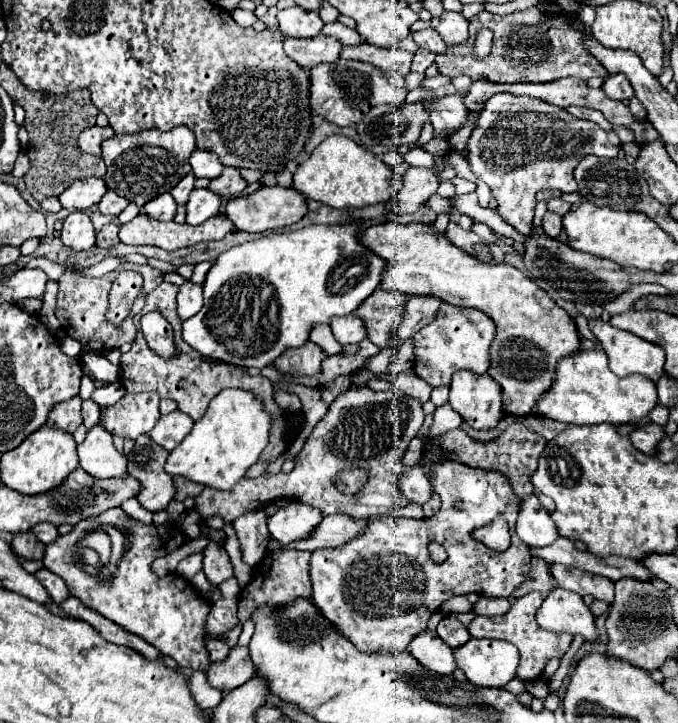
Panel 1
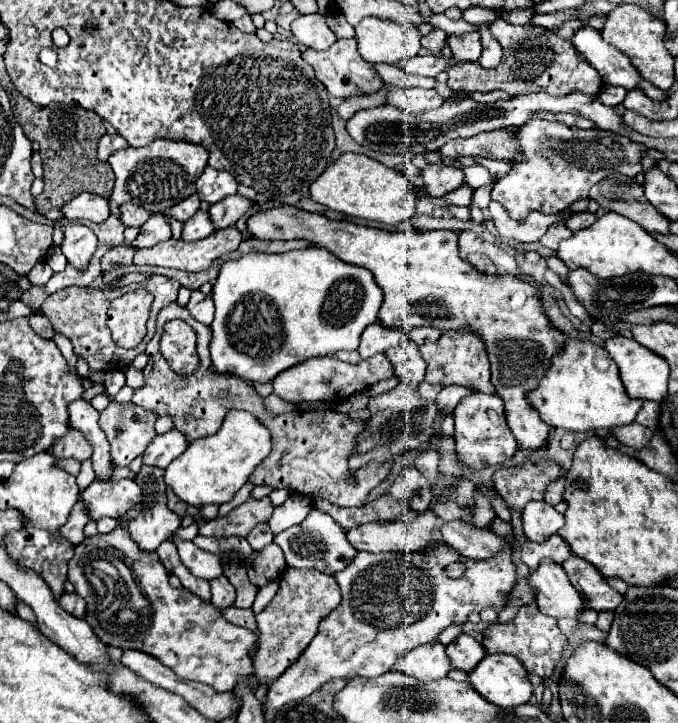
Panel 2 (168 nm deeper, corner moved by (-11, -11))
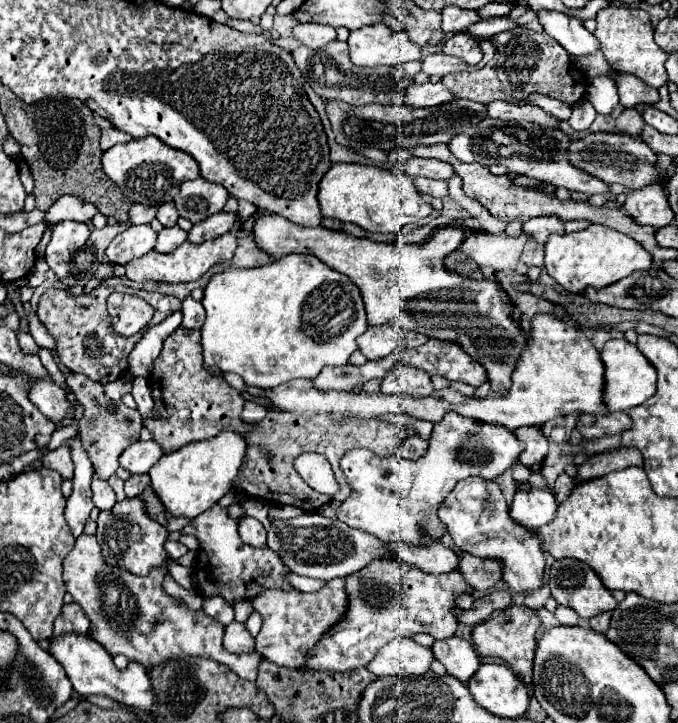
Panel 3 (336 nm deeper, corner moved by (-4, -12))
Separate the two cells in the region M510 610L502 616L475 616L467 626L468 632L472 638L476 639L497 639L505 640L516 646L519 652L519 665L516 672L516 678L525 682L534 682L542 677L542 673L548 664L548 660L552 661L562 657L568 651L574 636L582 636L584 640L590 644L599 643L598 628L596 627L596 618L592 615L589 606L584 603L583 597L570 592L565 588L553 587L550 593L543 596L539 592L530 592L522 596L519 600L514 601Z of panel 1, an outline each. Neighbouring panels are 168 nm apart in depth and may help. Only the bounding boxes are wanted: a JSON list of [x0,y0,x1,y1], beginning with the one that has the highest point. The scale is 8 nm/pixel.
[[536,587,599,645],[467,591,573,683]]

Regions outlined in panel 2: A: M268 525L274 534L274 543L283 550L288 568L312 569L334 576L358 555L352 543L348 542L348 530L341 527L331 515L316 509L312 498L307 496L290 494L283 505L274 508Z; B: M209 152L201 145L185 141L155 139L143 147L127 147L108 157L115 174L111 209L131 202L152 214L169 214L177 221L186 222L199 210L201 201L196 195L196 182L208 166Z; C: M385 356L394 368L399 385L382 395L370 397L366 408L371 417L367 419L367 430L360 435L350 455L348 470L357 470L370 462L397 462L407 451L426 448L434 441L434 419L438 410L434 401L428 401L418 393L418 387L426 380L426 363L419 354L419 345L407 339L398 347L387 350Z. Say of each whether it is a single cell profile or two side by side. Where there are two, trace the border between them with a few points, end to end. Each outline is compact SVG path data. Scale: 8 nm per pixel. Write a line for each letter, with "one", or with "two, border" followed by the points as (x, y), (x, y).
A: two, border (312, 505), (301, 522), (293, 524), (274, 535)
B: two, border (195, 194), (190, 194), (176, 202), (167, 212)
C: one

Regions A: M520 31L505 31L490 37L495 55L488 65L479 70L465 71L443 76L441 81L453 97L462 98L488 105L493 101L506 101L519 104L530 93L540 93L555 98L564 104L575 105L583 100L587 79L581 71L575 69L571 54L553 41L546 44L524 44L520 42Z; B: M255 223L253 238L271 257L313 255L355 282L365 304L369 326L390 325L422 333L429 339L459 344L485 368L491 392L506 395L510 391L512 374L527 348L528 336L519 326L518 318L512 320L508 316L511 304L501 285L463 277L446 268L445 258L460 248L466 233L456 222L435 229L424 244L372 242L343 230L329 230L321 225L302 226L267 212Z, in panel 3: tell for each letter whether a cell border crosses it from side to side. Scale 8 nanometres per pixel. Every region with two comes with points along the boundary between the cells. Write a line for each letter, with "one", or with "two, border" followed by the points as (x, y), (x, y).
A: one
B: one

